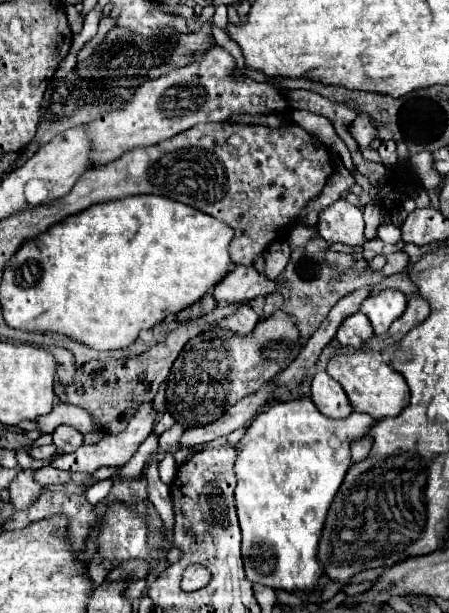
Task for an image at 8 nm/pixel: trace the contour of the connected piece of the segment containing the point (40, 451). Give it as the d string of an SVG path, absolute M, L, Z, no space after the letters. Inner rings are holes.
M54 445L32 447L28 453L30 453L30 457L32 457L32 459L50 459L50 457L56 453L56 447L54 447Z

